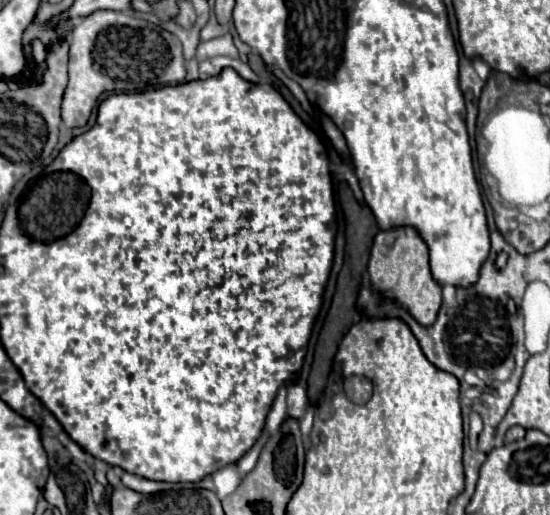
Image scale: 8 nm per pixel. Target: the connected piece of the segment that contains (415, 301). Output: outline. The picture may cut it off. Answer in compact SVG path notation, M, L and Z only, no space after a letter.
M394 226L390 230L380 230L374 238L368 272L370 284L382 294L402 302L422 326L428 326L436 320L436 314L442 306L442 284L438 284L430 272L428 246L414 226Z

